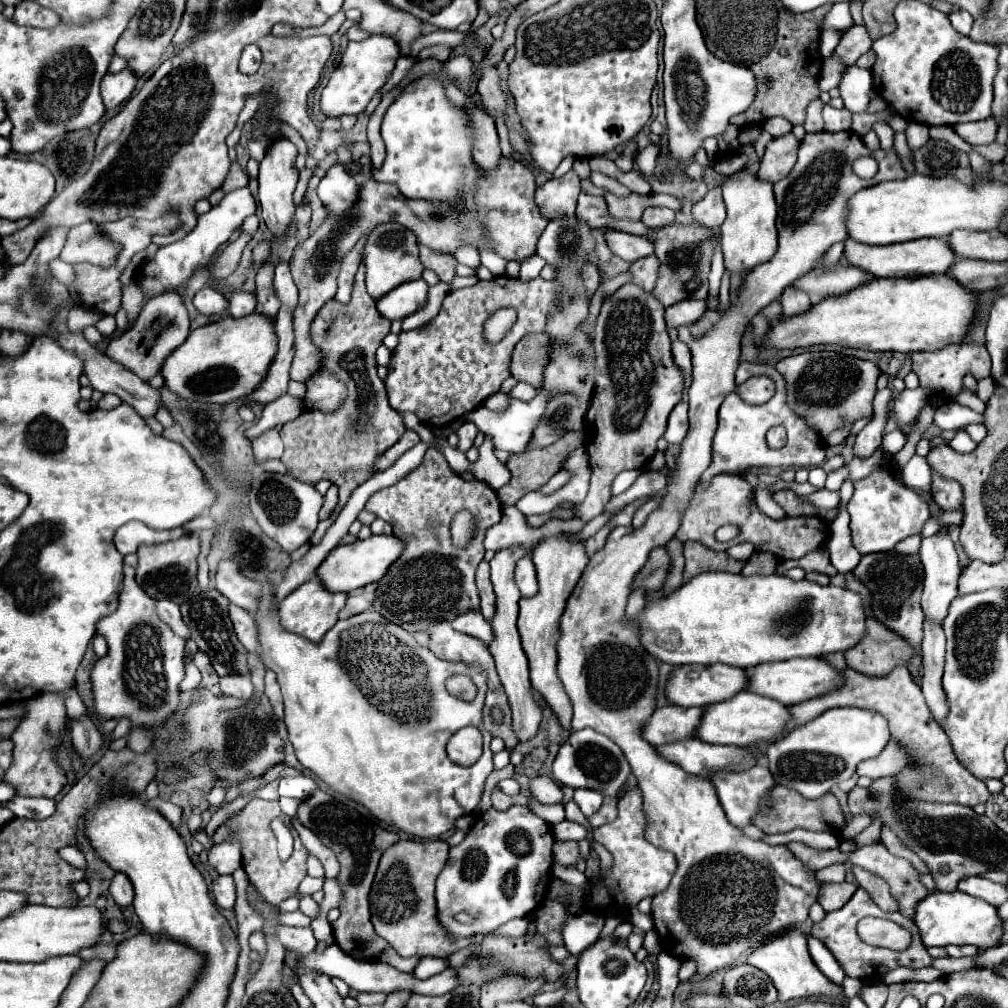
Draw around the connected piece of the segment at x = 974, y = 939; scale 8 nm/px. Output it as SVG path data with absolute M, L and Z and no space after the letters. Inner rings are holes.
M961 891L953 893L929 893L915 909L915 925L921 931L925 947L947 947L947 945L975 945L981 949L997 947L1003 935L1003 919L997 913L997 907L989 905L983 899L965 895Z

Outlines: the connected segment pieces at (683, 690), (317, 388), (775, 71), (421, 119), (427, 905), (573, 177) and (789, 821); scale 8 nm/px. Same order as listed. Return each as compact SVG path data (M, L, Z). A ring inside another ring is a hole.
M681 665L677 671L673 671L669 683L667 683L667 699L673 705L683 705L683 707L707 707L711 703L727 701L735 693L745 691L749 685L749 677L745 669L735 669L731 665Z
M323 367L317 375L307 381L305 407L317 411L335 411L347 399L347 385L331 373L331 369Z
M823 5L811 13L787 13L787 9L783 9L783 13L775 13L775 45L771 45L771 53L767 53L767 57L759 57L759 61L751 65L751 71L755 73L757 79L755 101L745 113L735 115L731 123L739 127L753 123L761 125L769 117L783 117L791 125L801 125L805 121L803 111L807 109L809 101L821 95L819 73L823 57L819 53L819 65L817 65L817 41L821 37L823 17L827 15L829 9L831 5ZM765 77L771 77L773 83L767 85Z
M427 75L405 87L387 109L381 135L387 145L387 159L381 169L371 169L375 181L395 183L409 199L459 199L461 205L471 207L471 189L477 177L471 157L471 133L467 133L463 111L447 101L437 77Z
M405 837L391 845L379 861L379 869L369 893L371 923L375 933L403 957L449 957L451 953L471 945L471 937L449 935L437 921L435 879L447 863L447 857L447 841L417 841Z
M571 169L559 179L549 179L545 185L541 185L535 193L535 203L545 219L555 217L571 217L575 215L575 203L577 195L581 191L581 179Z
M779 785L773 789L771 797L773 797L771 811L757 815L753 821L753 825L757 825L765 833L785 833L793 829L809 829L809 831L822 831L823 829L838 834L841 832L841 827L845 827L845 815L841 813L839 803L833 793L825 793L819 799L805 799L793 789Z

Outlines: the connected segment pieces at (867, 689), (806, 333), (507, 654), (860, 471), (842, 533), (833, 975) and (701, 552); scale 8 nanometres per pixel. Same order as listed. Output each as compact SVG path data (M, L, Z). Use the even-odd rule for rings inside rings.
M905 667L893 669L887 677L863 677L861 673L855 673L853 669L845 671L845 683L841 689L835 689L823 697L799 703L791 707L791 723L795 727L819 717L823 711L831 707L861 707L861 709L873 709L885 717L889 717L889 729L895 743L905 747L909 753L909 765L901 769L895 775L895 787L897 791L907 797L909 801L939 801L939 803L959 803L975 807L979 803L985 803L987 797L991 797L985 781L973 777L955 757L949 737L945 731L935 723L921 687L913 681L911 673Z
M919 275L907 278L874 277L871 283L845 295L823 299L799 317L789 317L771 327L767 347L795 349L811 345L841 345L867 351L939 351L945 345L961 343L967 335L979 293L967 293L959 281L947 275Z
M511 547L511 549L503 549L499 553L495 553L495 557L489 561L491 565L491 583L495 587L495 615L491 619L491 629L493 629L493 641L489 645L491 655L495 657L497 663L497 673L501 677L501 683L505 687L505 693L509 697L509 705L513 711L513 729L519 737L519 741L527 741L531 739L541 723L541 709L539 705L533 701L531 695L531 683L529 683L529 667L527 667L527 657L521 649L521 641L519 641L519 631L517 631L517 603L521 599L521 593L513 581L513 569L515 563L525 557L527 551L521 547Z
M879 449L873 457L869 457L869 459L865 459L865 461L861 461L861 459L853 459L849 465L847 465L847 469L849 469L849 481L859 481L859 479L863 479L863 477L867 477L873 469L875 469L875 465L879 465L881 463L881 457L891 457L885 449Z
M843 507L839 517L831 523L831 539L827 543L831 563L839 573L851 573L861 561L861 553L853 547L849 535L849 513Z
M807 935L807 945L809 945L809 955L811 955L813 963L817 965L817 969L819 969L829 981L833 981L835 985L841 985L845 973L843 973L841 965L835 961L833 953L831 953L819 939L815 939L813 935Z
M689 541L685 543L685 581L691 577L705 573L705 571L729 571L729 573L739 573L743 569L743 561L735 561L727 557L721 551L711 551L703 543Z

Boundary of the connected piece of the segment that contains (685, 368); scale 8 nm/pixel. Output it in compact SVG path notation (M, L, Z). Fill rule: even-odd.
M675 341L673 343L673 357L675 357L677 367L683 373L689 373L691 371L691 353L689 353L689 347L685 343L681 343L681 341Z

